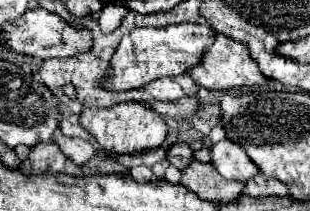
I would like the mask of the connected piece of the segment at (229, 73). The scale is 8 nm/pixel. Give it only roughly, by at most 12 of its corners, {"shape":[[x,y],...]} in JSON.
{"shape":[[214,35],[190,77],[206,89],[264,85],[242,43]]}

